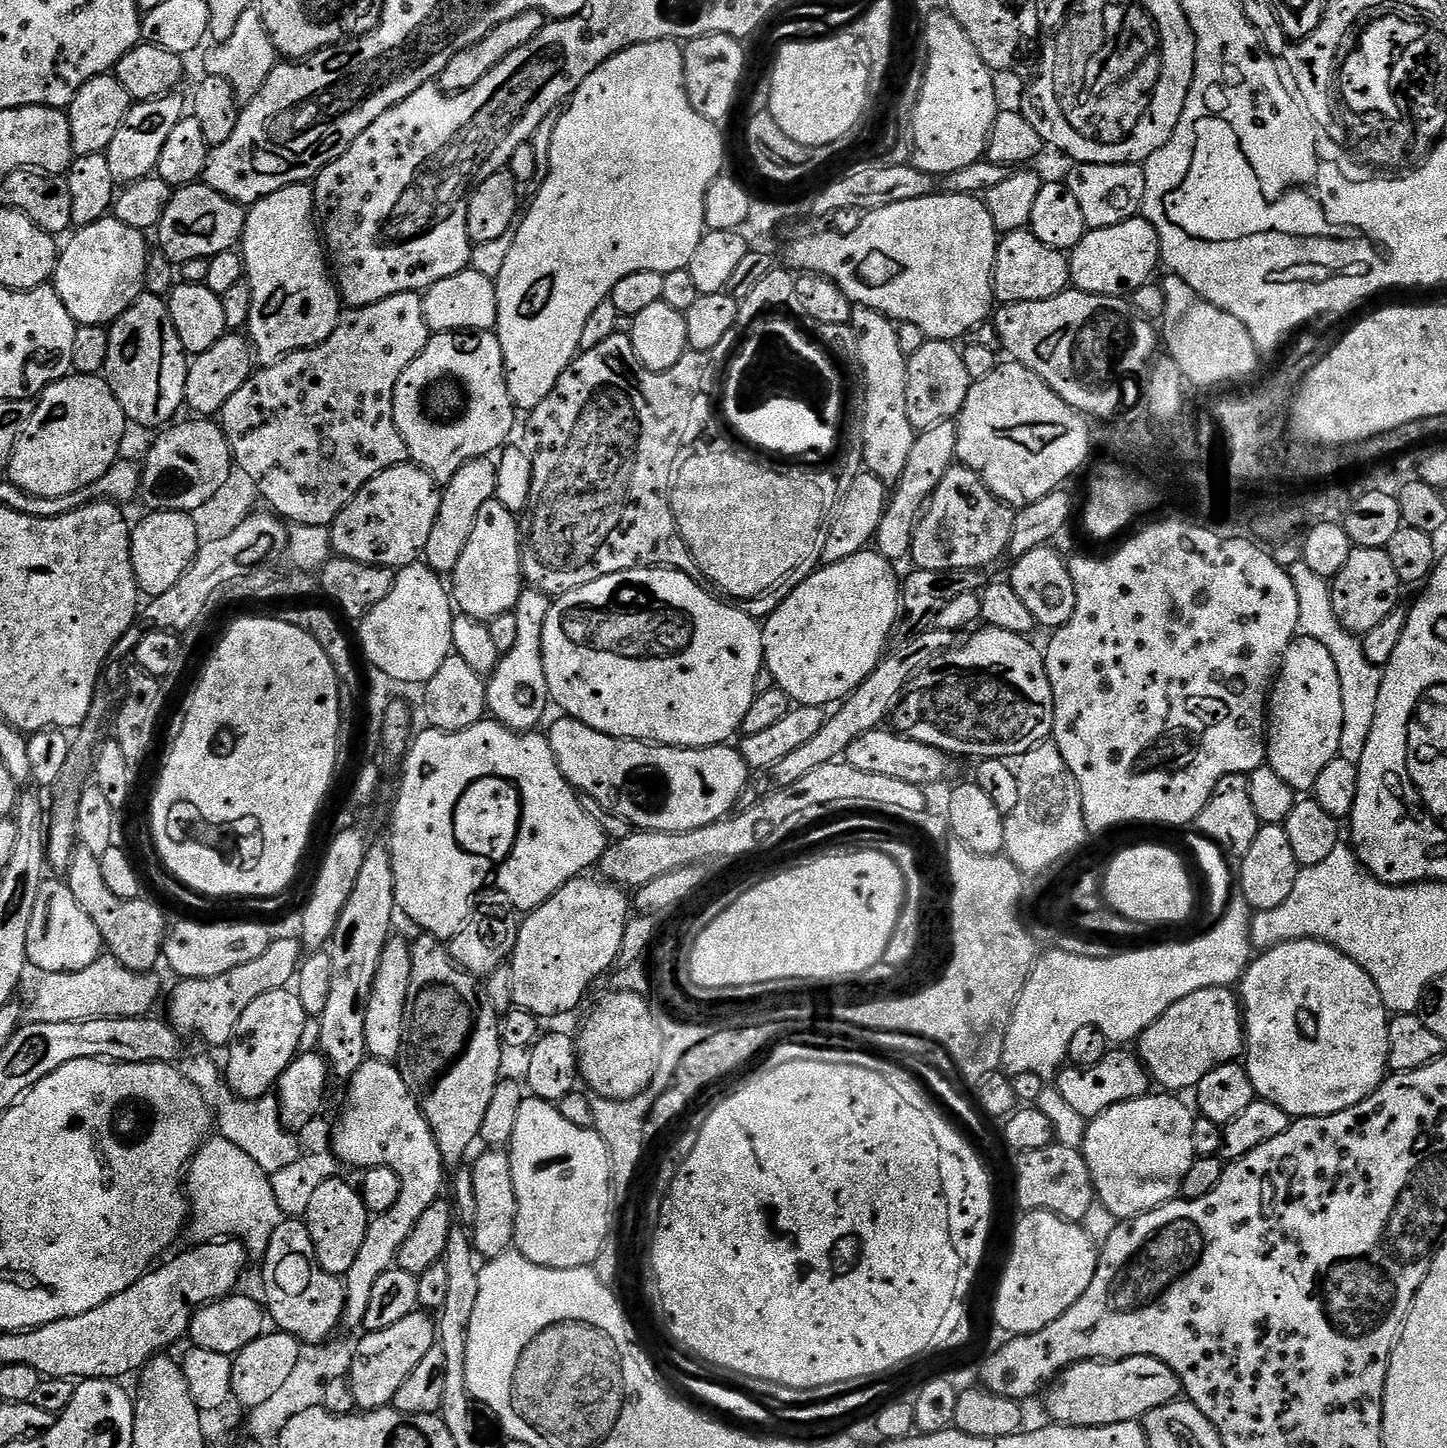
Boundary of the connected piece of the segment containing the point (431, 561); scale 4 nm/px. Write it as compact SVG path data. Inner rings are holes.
M485 458L466 462L443 485L438 506L438 518L430 530L430 538L426 538L423 559L433 571L439 574L450 574L458 566L458 558L462 558L462 550L466 550L466 542L470 542L470 533L474 530L474 522L482 511L482 506L490 502L496 494L498 474L496 460Z

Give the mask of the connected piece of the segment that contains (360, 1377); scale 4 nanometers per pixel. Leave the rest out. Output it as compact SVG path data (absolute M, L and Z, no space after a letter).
M417 1310L402 1318L402 1322L395 1326L361 1335L358 1341L350 1373L356 1407L360 1410L386 1408L391 1405L394 1394L402 1390L402 1382L410 1378L410 1370L414 1370L414 1366L422 1362L426 1350L438 1343L438 1324L424 1310Z

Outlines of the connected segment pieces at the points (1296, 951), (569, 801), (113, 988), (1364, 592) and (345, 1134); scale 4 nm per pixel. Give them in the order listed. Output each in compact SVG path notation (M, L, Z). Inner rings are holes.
M1295 940L1294 942L1286 942L1282 946L1269 948L1267 952L1259 953L1244 969L1244 975L1238 981L1238 995L1244 1013L1242 1063L1248 1069L1250 1082L1254 1082L1257 1097L1266 1102L1274 1102L1274 1106L1282 1106L1282 1110L1286 1110L1288 1116L1293 1118L1329 1116L1330 1114L1338 1114L1342 1110L1350 1110L1354 1106L1358 1106L1358 1102L1362 1102L1370 1094L1374 1094L1374 1090L1378 1090L1378 1086L1383 1084L1389 1075L1389 1010L1382 1002L1382 994L1378 994L1378 986L1374 986L1370 974L1366 974L1366 970L1362 970L1362 966L1358 966L1358 962L1354 962L1346 954L1342 954L1342 950L1321 940Z
M485 718L479 720L474 726L457 732L443 732L437 728L425 727L425 732L411 741L407 756L402 761L404 777L400 780L400 789L396 792L396 805L392 808L392 825L388 828L388 853L392 856L392 869L394 870L394 890L396 891L396 907L404 912L420 927L421 933L437 936L439 940L451 942L462 931L464 924L474 911L472 895L493 876L496 879L495 887L507 894L513 909L527 914L532 909L542 906L566 882L577 879L588 867L599 865L604 851L608 849L609 838L586 814L580 796L572 784L564 777L558 762L554 758L554 750L550 746L547 735L539 731L515 732L514 729L500 724L497 720Z
M103 953L86 970L76 972L48 972L41 967L27 964L22 968L20 979L22 996L28 1000L28 1004L21 1009L21 1021L25 1024L37 1024L38 1022L70 1022L100 1019L102 1017L140 1017L147 1015L159 994L160 978L155 971L146 973L130 971L124 964L118 962L116 956L111 953Z
M1353 547L1346 566L1342 566L1331 585L1334 614L1338 614L1338 622L1342 622L1348 632L1363 634L1374 630L1374 626L1384 621L1401 603L1402 585L1390 562L1390 554L1383 548Z
M365 1059L347 1084L348 1097L344 1100L344 1113L332 1132L331 1151L341 1165L353 1164L359 1170L386 1166L394 1170L402 1182L398 1202L394 1202L389 1212L383 1213L382 1220L388 1223L384 1232L368 1231L354 1266L350 1266L347 1276L343 1277L346 1302L342 1324L345 1329L359 1329L366 1318L374 1282L378 1282L378 1278L396 1264L398 1250L402 1242L406 1242L412 1225L422 1218L422 1214L426 1214L426 1210L430 1210L434 1201L441 1199L446 1165L438 1150L438 1142L422 1114L420 1103L406 1086L395 1063Z

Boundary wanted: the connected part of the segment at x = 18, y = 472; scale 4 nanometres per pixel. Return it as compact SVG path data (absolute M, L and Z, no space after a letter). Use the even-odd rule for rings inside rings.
M69 374L63 380L55 380L35 401L32 415L16 438L16 445L8 463L7 479L22 490L38 494L42 498L62 498L62 494L74 494L98 482L98 478L102 478L102 474L112 468L121 455L120 443L124 440L124 431L127 428L130 428L128 415L122 410L118 398L114 398L103 375Z

